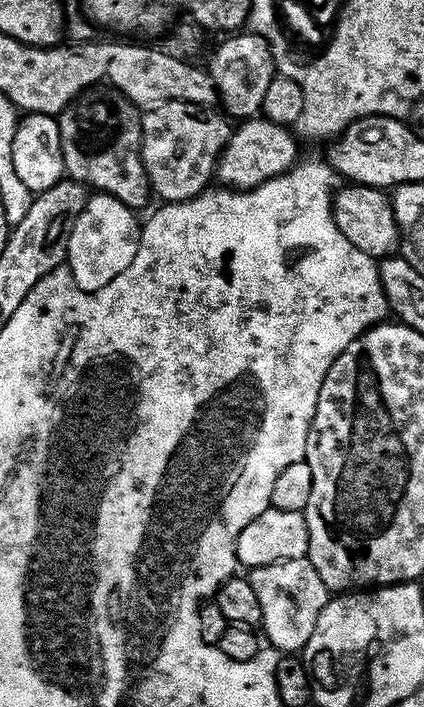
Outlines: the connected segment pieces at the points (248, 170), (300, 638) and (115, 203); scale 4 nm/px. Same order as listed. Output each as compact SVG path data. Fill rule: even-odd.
M248 118L239 126L241 128L237 127L228 139L228 145L216 166L216 176L224 183L221 185L225 189L250 192L253 188L260 188L268 180L278 180L291 172L301 159L300 148L296 145L297 137L292 137L285 125L267 118Z
M305 558L291 560L289 564L253 568L250 579L254 594L258 594L258 606L262 606L262 632L266 640L268 635L268 640L272 643L269 645L281 654L303 653L314 634L314 626L318 626L318 618L322 618L322 610L326 610L330 599L329 588L322 582L322 578L318 578L311 562Z
M96 194L89 199L70 234L66 266L72 272L76 287L87 293L97 292L110 286L118 274L130 270L130 262L134 262L138 254L142 231L141 221L136 221L136 216L137 213L118 198Z

